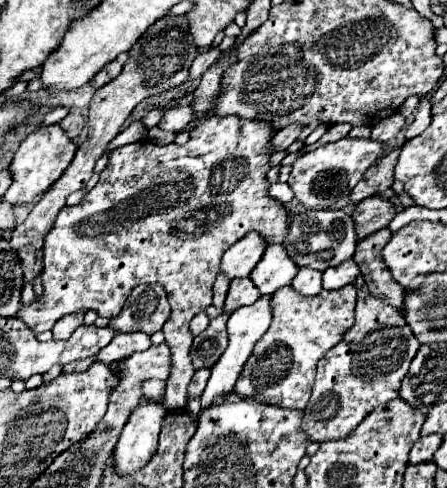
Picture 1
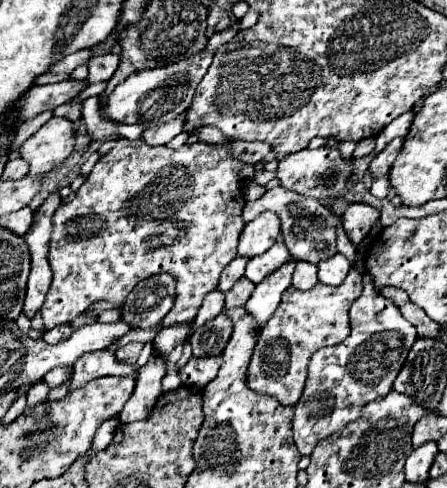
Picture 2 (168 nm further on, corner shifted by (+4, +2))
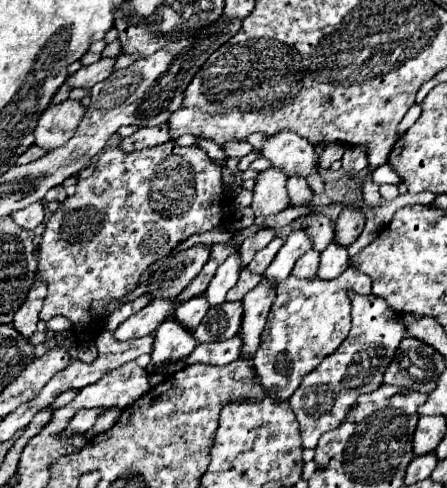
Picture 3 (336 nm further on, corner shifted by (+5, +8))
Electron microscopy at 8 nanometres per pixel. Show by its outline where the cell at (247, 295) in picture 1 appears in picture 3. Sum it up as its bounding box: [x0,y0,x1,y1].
[226,268,262,302]

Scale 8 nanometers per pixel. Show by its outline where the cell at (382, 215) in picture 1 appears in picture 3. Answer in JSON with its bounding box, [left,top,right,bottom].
[334,206,364,248]

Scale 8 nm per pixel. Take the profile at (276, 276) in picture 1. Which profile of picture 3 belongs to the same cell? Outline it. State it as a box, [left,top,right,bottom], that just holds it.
[246,238,284,274]

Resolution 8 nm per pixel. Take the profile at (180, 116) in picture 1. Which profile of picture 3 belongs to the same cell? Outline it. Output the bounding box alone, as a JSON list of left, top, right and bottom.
[120,126,170,152]

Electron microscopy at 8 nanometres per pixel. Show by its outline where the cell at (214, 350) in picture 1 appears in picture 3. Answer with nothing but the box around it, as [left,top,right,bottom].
[194,302,244,342]

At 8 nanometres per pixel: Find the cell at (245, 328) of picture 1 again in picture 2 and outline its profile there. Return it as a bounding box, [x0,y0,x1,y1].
[245,260,295,332]

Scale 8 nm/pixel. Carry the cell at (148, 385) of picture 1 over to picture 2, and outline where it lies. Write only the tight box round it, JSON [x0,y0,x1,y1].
[71,350,137,388]

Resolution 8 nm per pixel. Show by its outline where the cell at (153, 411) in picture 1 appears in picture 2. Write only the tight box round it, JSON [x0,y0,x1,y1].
[119,356,165,424]

